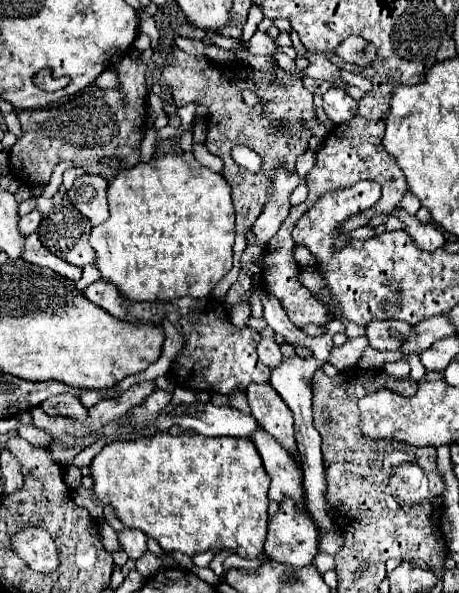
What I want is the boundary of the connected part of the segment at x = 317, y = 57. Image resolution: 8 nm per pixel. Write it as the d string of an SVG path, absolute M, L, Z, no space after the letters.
M309 51L309 53L307 53L307 61L309 61L309 67L303 71L307 77L325 79L325 81L333 83L335 87L345 87L345 83L343 83L341 77L339 77L339 69L329 61L327 53Z

